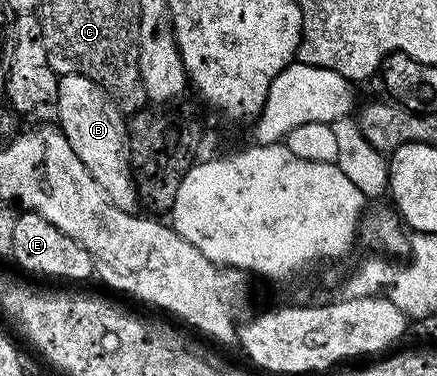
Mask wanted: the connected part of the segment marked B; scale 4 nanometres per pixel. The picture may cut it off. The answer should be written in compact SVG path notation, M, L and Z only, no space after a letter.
M61 74L58 78L58 100L56 101L58 128L70 140L74 156L86 164L94 186L105 194L113 206L132 212L137 209L136 186L132 169L128 163L125 146L125 115L105 94L104 89L91 82L84 74Z

